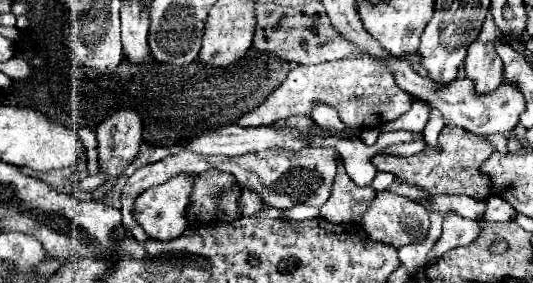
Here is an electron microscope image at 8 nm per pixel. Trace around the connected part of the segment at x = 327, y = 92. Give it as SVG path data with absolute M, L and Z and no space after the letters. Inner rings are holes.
M352 55L340 61L328 61L322 65L298 65L294 67L286 81L270 95L268 101L248 111L238 119L240 127L270 125L278 119L292 115L310 115L316 101L328 103L338 109L340 119L350 127L378 127L380 123L394 121L412 107L412 97L396 85L390 67L372 59L370 55Z

